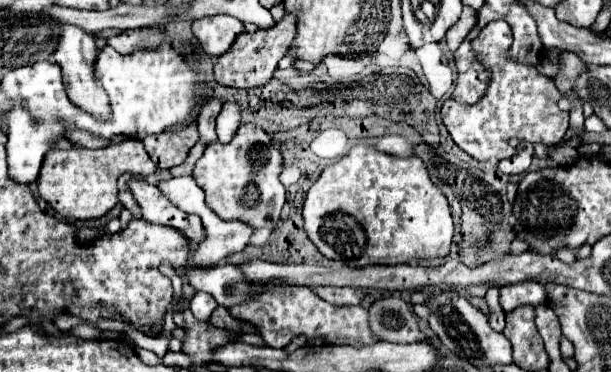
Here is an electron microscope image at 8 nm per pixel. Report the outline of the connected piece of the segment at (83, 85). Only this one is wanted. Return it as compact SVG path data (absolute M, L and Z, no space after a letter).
M62 23L58 47L50 59L62 67L66 93L78 107L84 107L84 111L88 111L90 115L108 115L108 97L104 95L104 91L100 91L100 85L92 81L92 63L96 61L96 51L98 47L90 33L86 33L82 27Z

